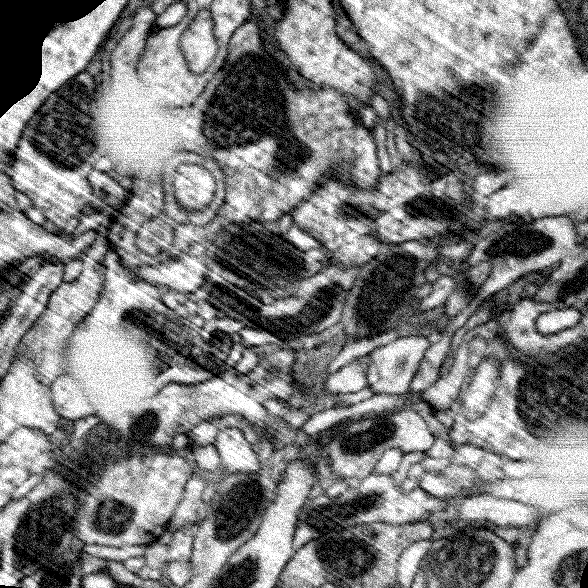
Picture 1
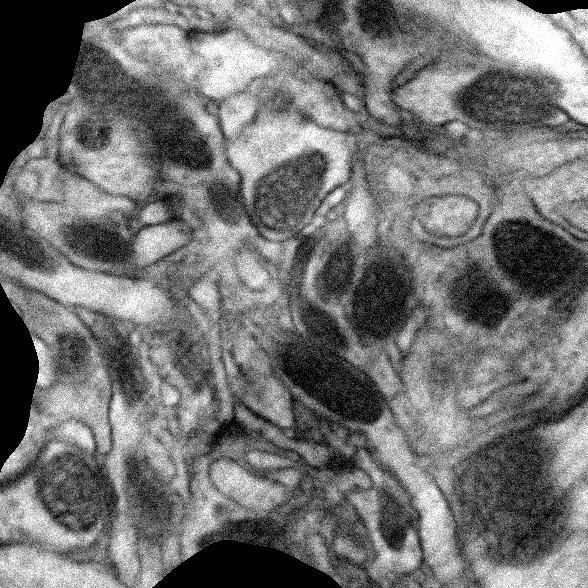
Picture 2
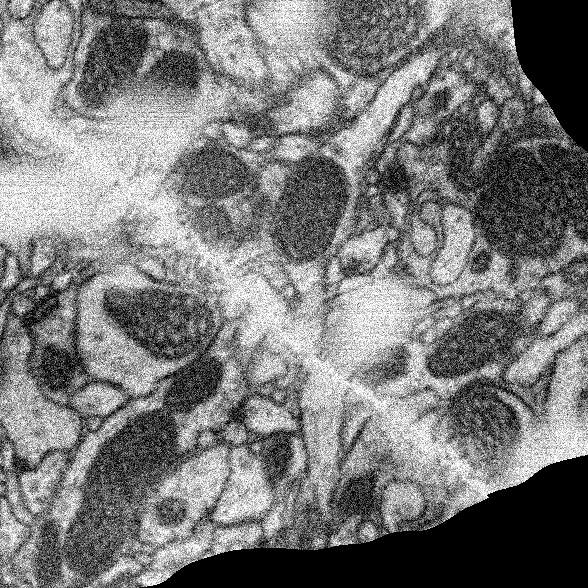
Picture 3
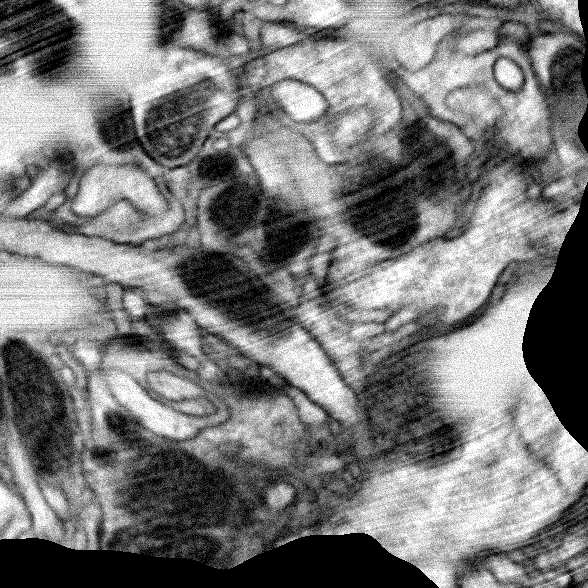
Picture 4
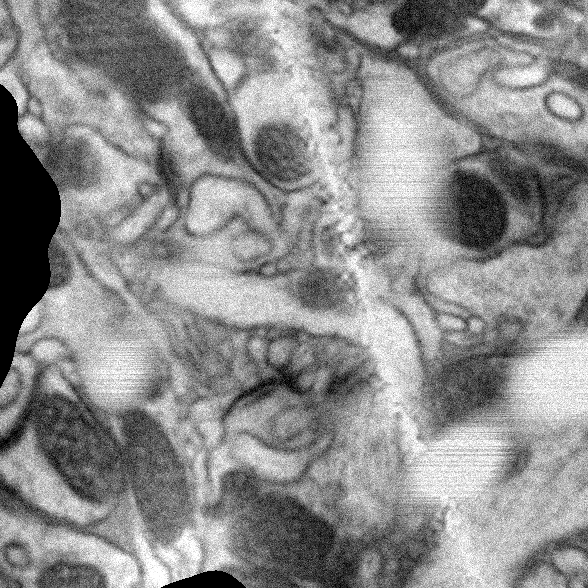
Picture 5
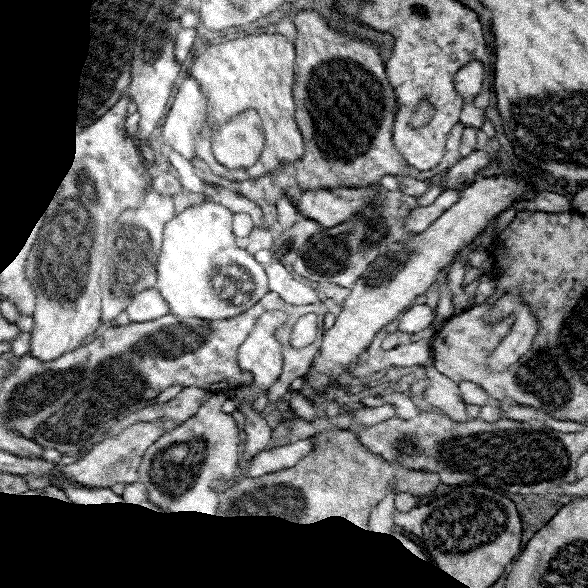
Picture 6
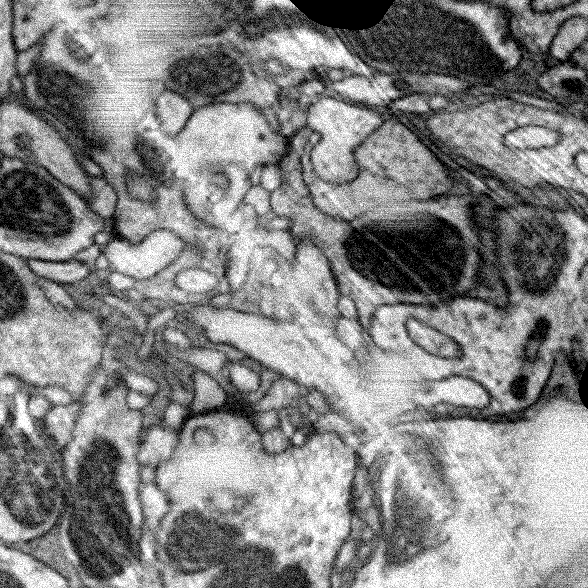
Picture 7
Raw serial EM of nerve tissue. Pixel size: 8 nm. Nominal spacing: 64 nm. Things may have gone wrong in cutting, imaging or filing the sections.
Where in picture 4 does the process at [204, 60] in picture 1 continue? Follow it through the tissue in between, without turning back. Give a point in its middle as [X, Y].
[482, 107]

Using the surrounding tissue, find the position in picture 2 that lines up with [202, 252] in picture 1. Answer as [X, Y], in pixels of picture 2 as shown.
[384, 225]

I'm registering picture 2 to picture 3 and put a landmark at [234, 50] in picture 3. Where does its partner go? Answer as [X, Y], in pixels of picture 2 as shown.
[486, 365]

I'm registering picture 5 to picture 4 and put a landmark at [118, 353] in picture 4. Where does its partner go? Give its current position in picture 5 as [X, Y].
[241, 415]

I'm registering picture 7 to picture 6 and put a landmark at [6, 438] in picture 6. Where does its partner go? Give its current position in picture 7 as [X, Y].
[24, 22]

